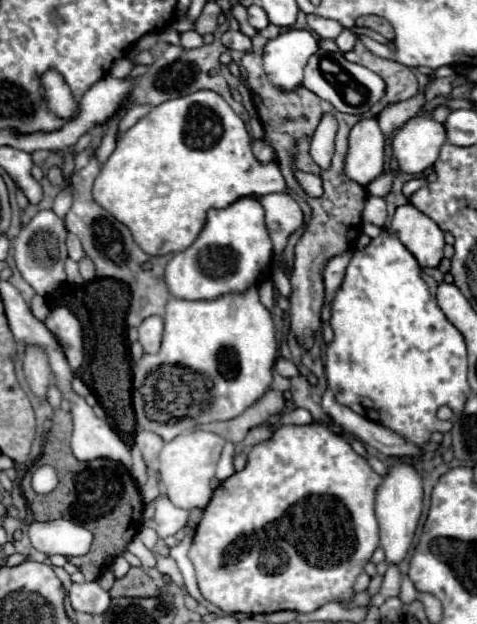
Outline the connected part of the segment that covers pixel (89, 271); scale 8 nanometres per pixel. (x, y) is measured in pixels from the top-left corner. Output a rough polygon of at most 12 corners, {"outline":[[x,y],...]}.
{"outline":[[91,258],[79,260],[83,280],[95,278],[95,266]]}

